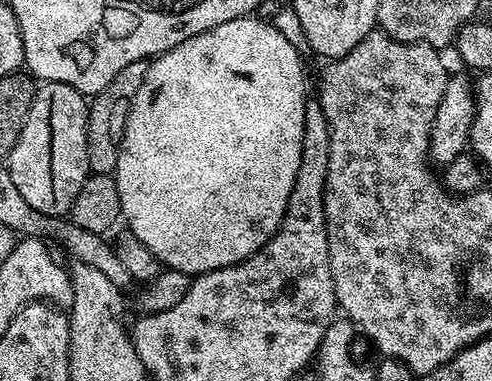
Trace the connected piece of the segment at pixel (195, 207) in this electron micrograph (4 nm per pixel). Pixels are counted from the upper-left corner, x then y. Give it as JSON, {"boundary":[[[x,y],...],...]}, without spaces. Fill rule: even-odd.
{"boundary":[[[260,17],[223,21],[223,25],[215,25],[215,29],[187,37],[187,41],[175,45],[170,51],[164,51],[149,63],[147,77],[143,77],[139,93],[135,93],[135,97],[129,101],[115,178],[124,226],[132,235],[139,237],[139,241],[143,241],[143,245],[147,245],[147,249],[151,249],[151,253],[155,253],[157,260],[168,270],[196,277],[235,265],[254,255],[281,226],[287,209],[287,197],[291,197],[291,185],[295,185],[295,173],[299,173],[299,153],[303,153],[303,113],[307,94],[305,67],[301,63],[304,63],[303,57],[295,45],[291,45],[291,41],[287,41],[287,37],[283,37],[283,33],[279,33],[272,22]]]}

